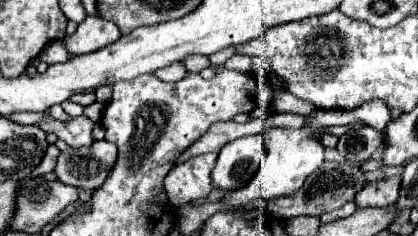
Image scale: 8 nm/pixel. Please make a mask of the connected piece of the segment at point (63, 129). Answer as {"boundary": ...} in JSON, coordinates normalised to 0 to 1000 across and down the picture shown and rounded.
{"boundary":[[[110,492],[96,517],[86,517],[86,534],[100,542],[105,559],[129,559],[163,619],[211,619],[225,593],[220,585],[225,517],[211,508],[206,492],[187,492],[187,500],[158,508],[158,517],[144,517],[124,492]]]}

